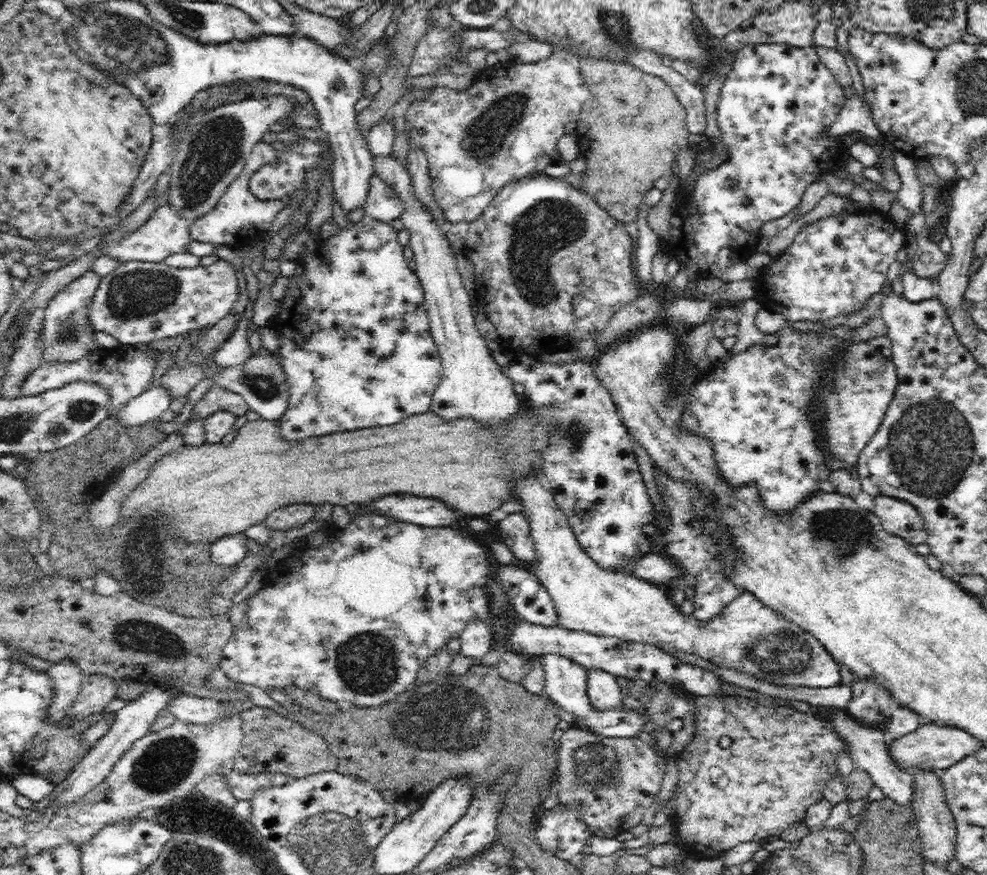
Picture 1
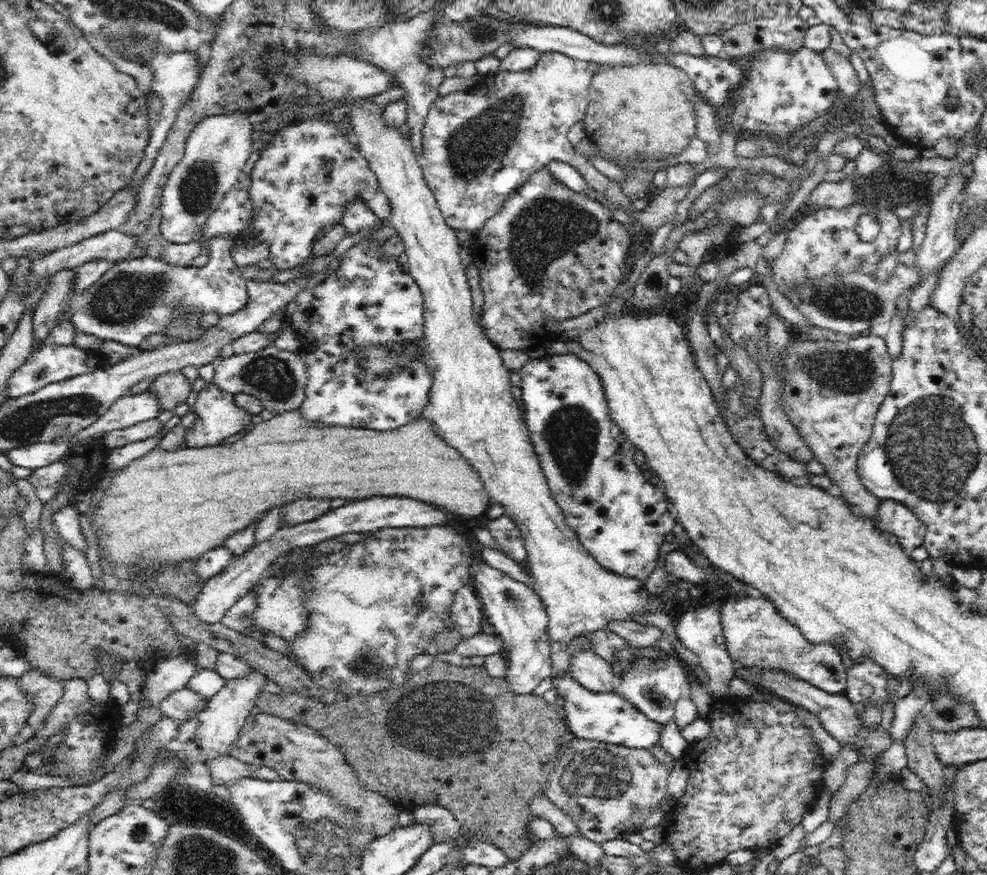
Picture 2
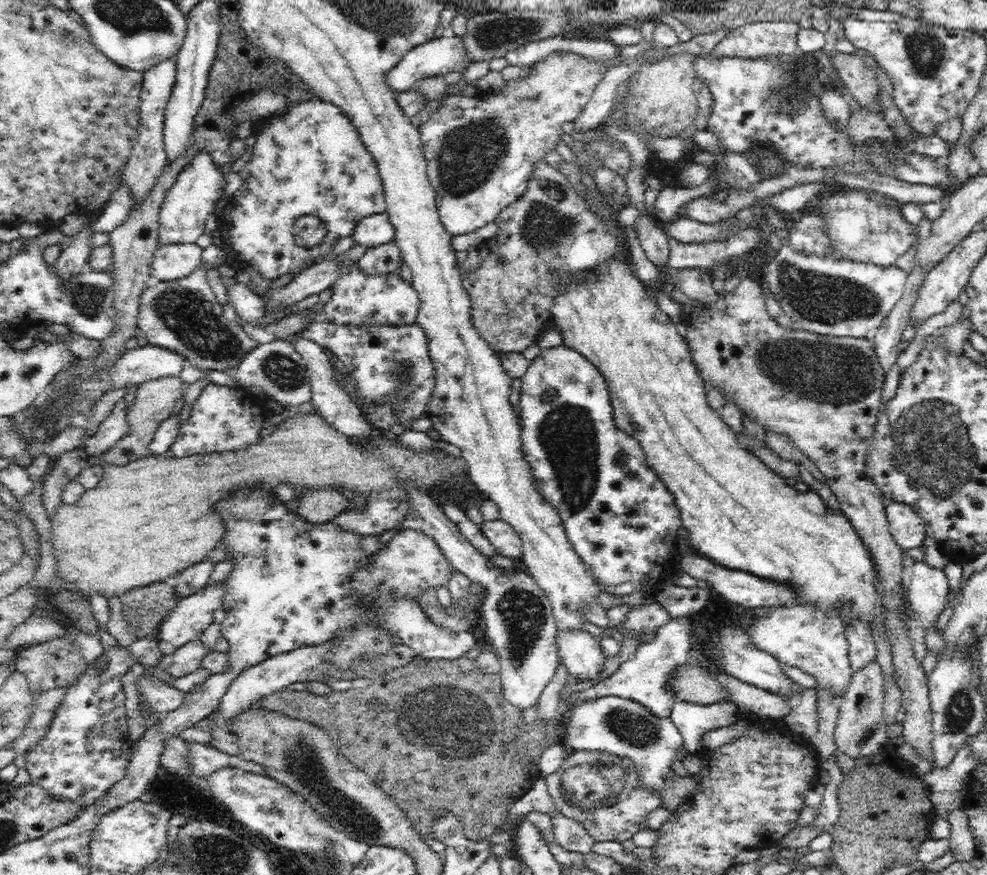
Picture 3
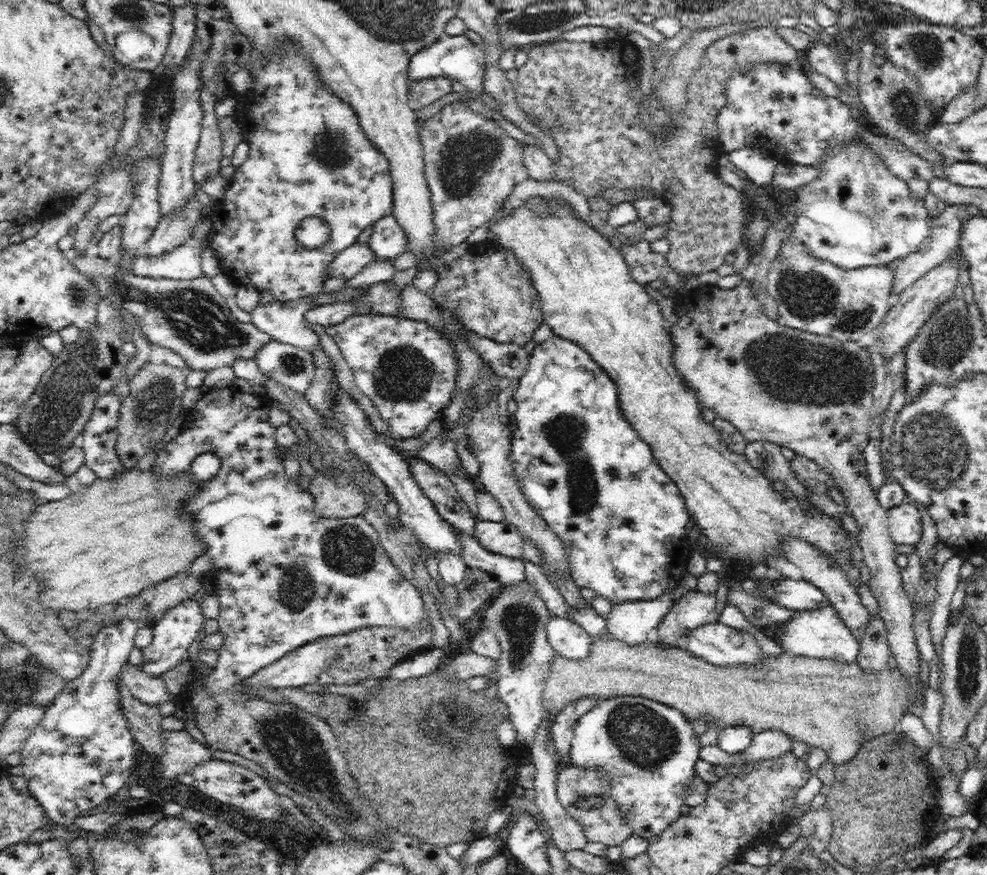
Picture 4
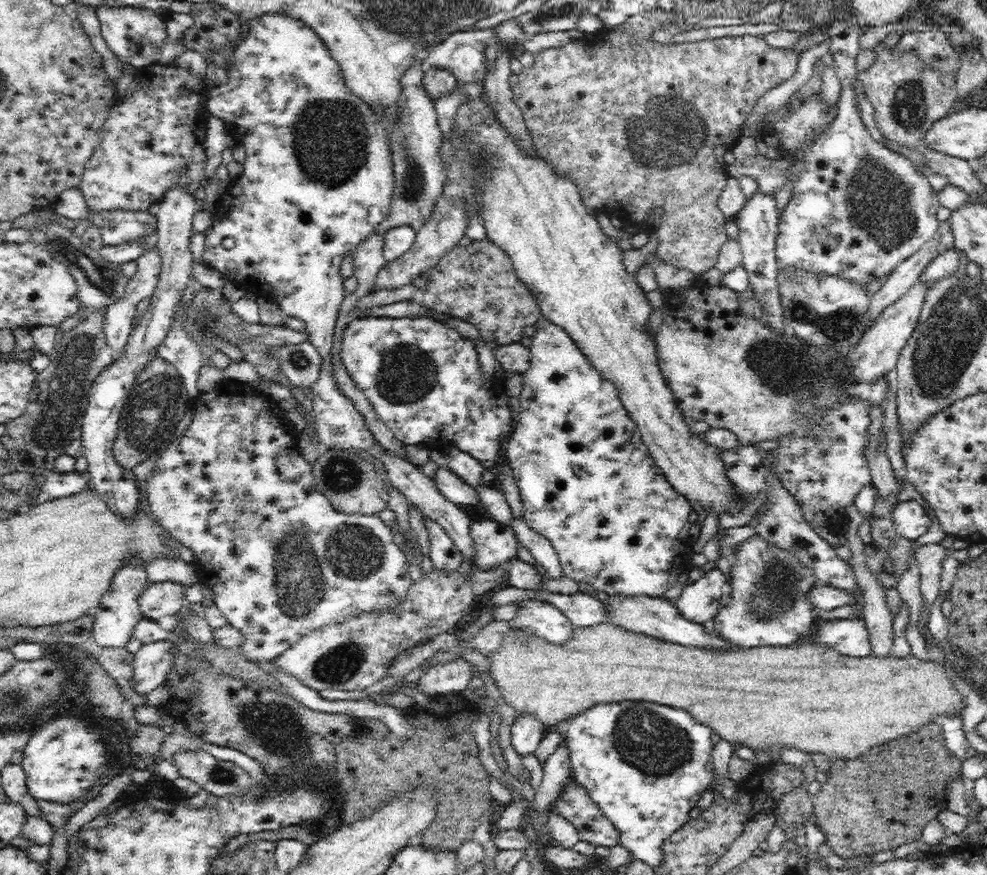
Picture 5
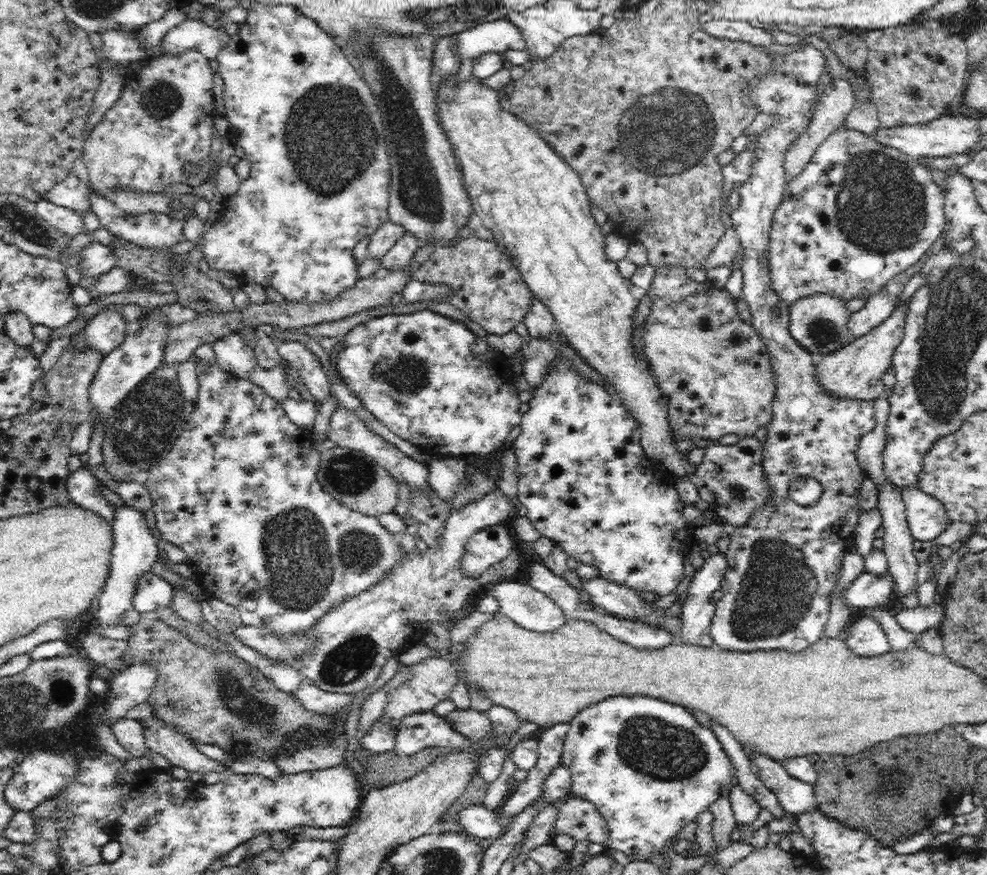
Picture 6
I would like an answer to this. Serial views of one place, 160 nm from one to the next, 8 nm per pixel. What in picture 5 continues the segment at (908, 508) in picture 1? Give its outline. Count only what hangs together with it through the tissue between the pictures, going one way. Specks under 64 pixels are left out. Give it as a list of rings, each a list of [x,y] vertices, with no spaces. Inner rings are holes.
[[[918,500],[901,502],[897,509],[894,509],[891,517],[897,534],[914,541],[928,534],[932,526],[930,510],[926,508],[926,503],[918,502]]]

